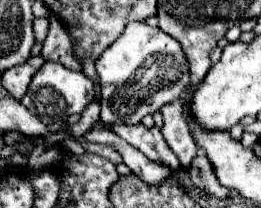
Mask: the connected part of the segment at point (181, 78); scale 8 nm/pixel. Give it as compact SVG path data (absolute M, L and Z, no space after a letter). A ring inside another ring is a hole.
M130 22L122 36L100 54L96 72L102 86L100 118L104 124L140 124L146 114L154 114L164 104L180 98L190 86L190 66L180 42L146 22Z

